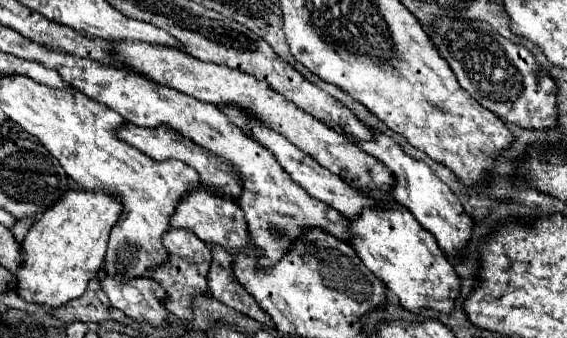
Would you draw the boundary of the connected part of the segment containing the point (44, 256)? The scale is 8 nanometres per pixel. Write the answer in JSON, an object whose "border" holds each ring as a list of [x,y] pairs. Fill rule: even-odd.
{"border":[[[70,191],[42,213],[22,241],[20,253],[24,261],[16,271],[18,297],[50,309],[78,299],[104,263],[108,235],[118,221],[118,211],[122,211],[118,199],[102,191]]]}

